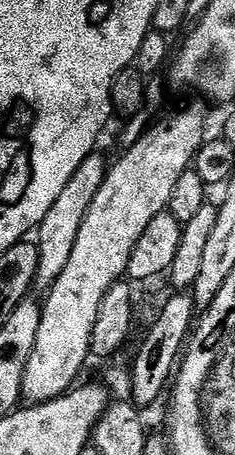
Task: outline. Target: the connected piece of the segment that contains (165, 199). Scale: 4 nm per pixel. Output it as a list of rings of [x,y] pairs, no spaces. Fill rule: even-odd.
[[[184,108],[181,112],[174,113],[173,116],[166,116],[157,119],[149,127],[148,131],[138,138],[136,145],[133,148],[127,149],[123,153],[124,157],[117,164],[113,163],[109,167],[108,176],[102,182],[102,190],[98,190],[98,195],[94,197],[94,202],[90,202],[90,210],[86,210],[86,218],[82,218],[82,230],[78,230],[78,238],[74,242],[74,251],[70,254],[70,263],[66,266],[66,270],[62,270],[62,275],[58,277],[58,282],[54,282],[54,286],[47,289],[45,296],[48,297],[43,297],[42,300],[42,326],[38,326],[38,342],[34,342],[34,354],[30,354],[30,362],[26,362],[26,374],[22,378],[23,399],[25,401],[32,404],[45,404],[48,400],[63,396],[65,392],[69,391],[79,381],[76,379],[79,378],[80,371],[84,368],[84,363],[90,360],[92,331],[94,330],[94,322],[98,318],[98,310],[102,306],[102,298],[114,285],[121,283],[122,277],[127,273],[130,254],[134,254],[134,246],[138,242],[138,238],[142,238],[146,226],[150,226],[150,222],[154,222],[154,218],[158,218],[158,214],[167,209],[170,202],[170,193],[174,190],[175,184],[178,183],[178,178],[182,178],[182,174],[193,167],[196,152],[206,139],[203,114],[196,108]]]

